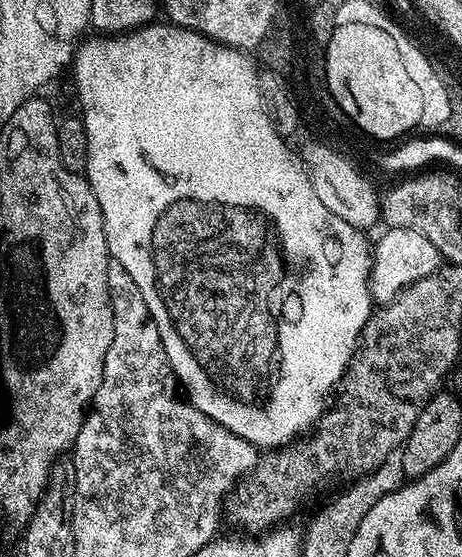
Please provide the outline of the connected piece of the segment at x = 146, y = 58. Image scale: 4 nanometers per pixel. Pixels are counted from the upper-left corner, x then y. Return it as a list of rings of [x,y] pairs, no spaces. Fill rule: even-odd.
[[[151,22],[142,28],[136,28],[132,32],[123,32],[121,34],[91,35],[91,40],[83,39],[74,53],[72,61],[74,88],[78,91],[78,104],[82,107],[80,115],[84,122],[84,130],[88,134],[88,166],[84,175],[96,194],[96,202],[100,202],[100,210],[104,218],[104,234],[106,235],[111,257],[116,262],[120,262],[120,266],[124,266],[124,270],[128,270],[128,274],[132,274],[132,282],[136,282],[140,294],[144,294],[144,302],[148,302],[148,310],[156,322],[156,330],[160,330],[160,342],[164,342],[164,354],[168,354],[168,362],[178,378],[185,399],[190,401],[193,408],[200,410],[200,414],[204,414],[215,420],[220,426],[232,430],[232,434],[244,438],[259,450],[285,448],[295,438],[309,433],[322,419],[322,414],[328,407],[328,401],[331,399],[332,393],[341,385],[346,375],[346,367],[354,357],[354,350],[358,347],[358,342],[362,338],[364,326],[370,320],[372,315],[372,301],[370,299],[372,244],[369,239],[366,241],[368,236],[365,231],[348,226],[348,222],[344,222],[344,218],[336,218],[336,214],[332,214],[332,210],[328,210],[328,206],[324,206],[324,202],[320,202],[320,198],[316,198],[316,190],[312,190],[312,182],[308,182],[308,174],[301,159],[296,155],[295,149],[293,152],[286,145],[289,143],[284,137],[273,129],[272,122],[269,121],[268,114],[265,113],[260,90],[258,89],[259,69],[256,65],[246,64],[246,60],[242,60],[242,56],[238,56],[238,52],[226,52],[226,48],[216,47],[214,41],[209,40],[204,34],[193,32],[187,28],[180,28],[177,24],[169,22],[158,23]]]

